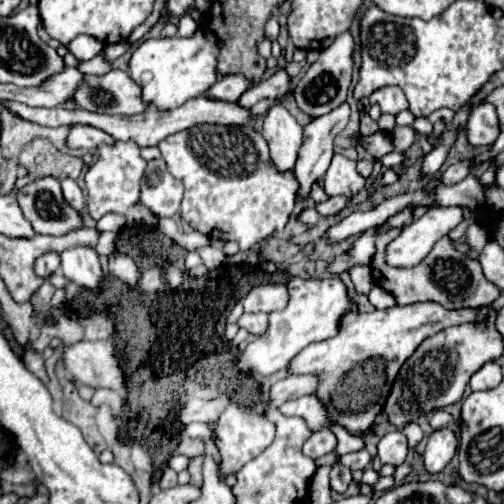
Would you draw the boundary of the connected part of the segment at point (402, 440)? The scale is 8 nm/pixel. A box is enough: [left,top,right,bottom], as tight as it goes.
[378,429,408,467]

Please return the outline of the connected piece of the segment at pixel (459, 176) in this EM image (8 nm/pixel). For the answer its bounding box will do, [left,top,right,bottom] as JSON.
[442,159,470,185]

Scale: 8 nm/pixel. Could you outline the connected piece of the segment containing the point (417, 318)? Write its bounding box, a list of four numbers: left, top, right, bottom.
[288,303,488,437]

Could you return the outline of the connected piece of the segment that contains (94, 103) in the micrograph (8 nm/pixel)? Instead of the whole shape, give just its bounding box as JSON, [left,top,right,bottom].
[72,69,146,115]

